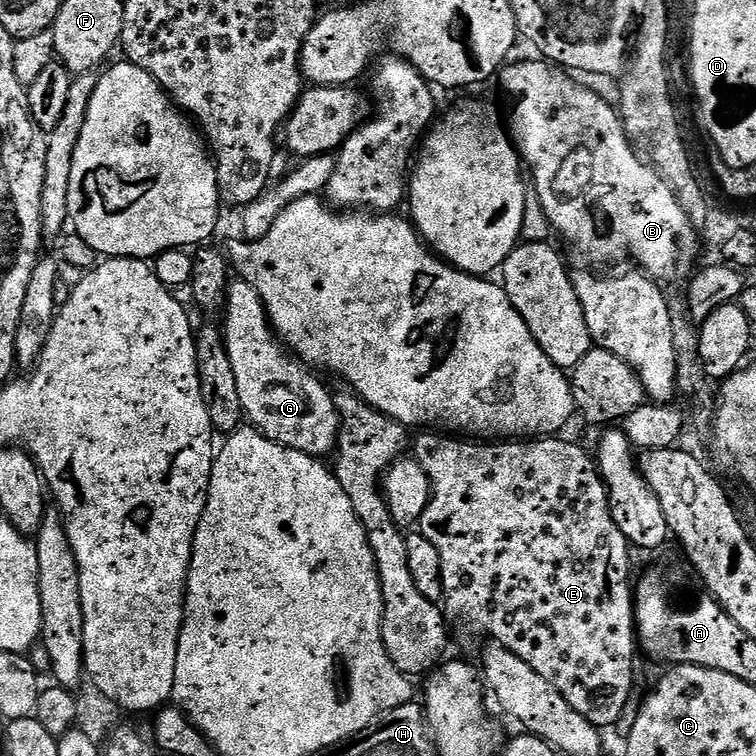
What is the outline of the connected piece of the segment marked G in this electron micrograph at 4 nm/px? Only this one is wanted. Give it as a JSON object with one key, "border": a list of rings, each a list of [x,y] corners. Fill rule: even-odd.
{"border":[[[233,279],[228,286],[223,316],[224,345],[230,354],[230,366],[234,366],[238,398],[242,398],[247,423],[282,446],[307,456],[331,457],[340,437],[340,411],[336,409],[336,396],[324,389],[313,369],[296,359],[280,343],[258,290],[245,280]]]}

